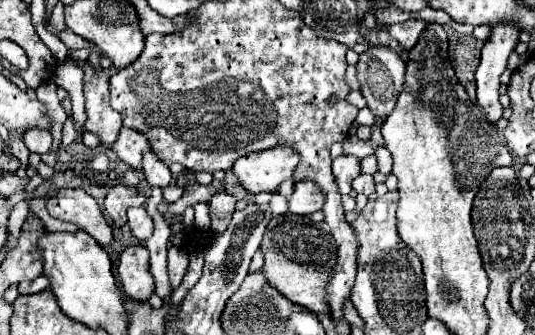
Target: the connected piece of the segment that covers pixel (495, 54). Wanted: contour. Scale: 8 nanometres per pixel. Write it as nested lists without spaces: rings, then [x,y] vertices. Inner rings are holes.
[[[497,23],[497,27],[491,27],[491,37],[481,49],[481,63],[475,71],[477,103],[483,107],[491,123],[495,123],[503,111],[503,105],[499,103],[499,77],[507,69],[507,57],[519,43],[519,33],[517,27]]]

